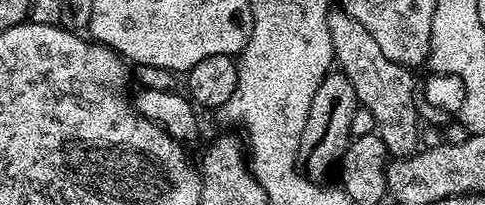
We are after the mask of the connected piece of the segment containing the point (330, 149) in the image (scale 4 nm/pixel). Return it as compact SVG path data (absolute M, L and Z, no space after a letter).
M341 71L328 73L321 87L317 87L317 95L313 95L313 103L309 107L309 115L305 119L303 134L299 140L299 164L301 172L308 179L322 182L323 176L334 165L336 168L342 162L343 153L352 140L351 124L358 108L360 104L353 91L353 83L349 83L349 79Z

